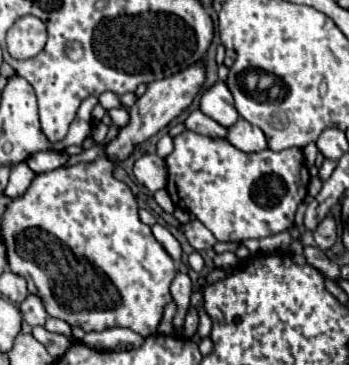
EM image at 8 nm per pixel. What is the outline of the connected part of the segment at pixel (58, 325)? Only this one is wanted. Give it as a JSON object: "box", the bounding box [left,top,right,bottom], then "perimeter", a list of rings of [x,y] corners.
{"box":[44,317,72,335],"perimeter":[[[50,317],[44,327],[46,327],[48,331],[52,331],[52,333],[62,333],[62,335],[70,335],[70,331],[72,331],[72,327],[70,327],[66,321],[54,319],[54,317]]]}

